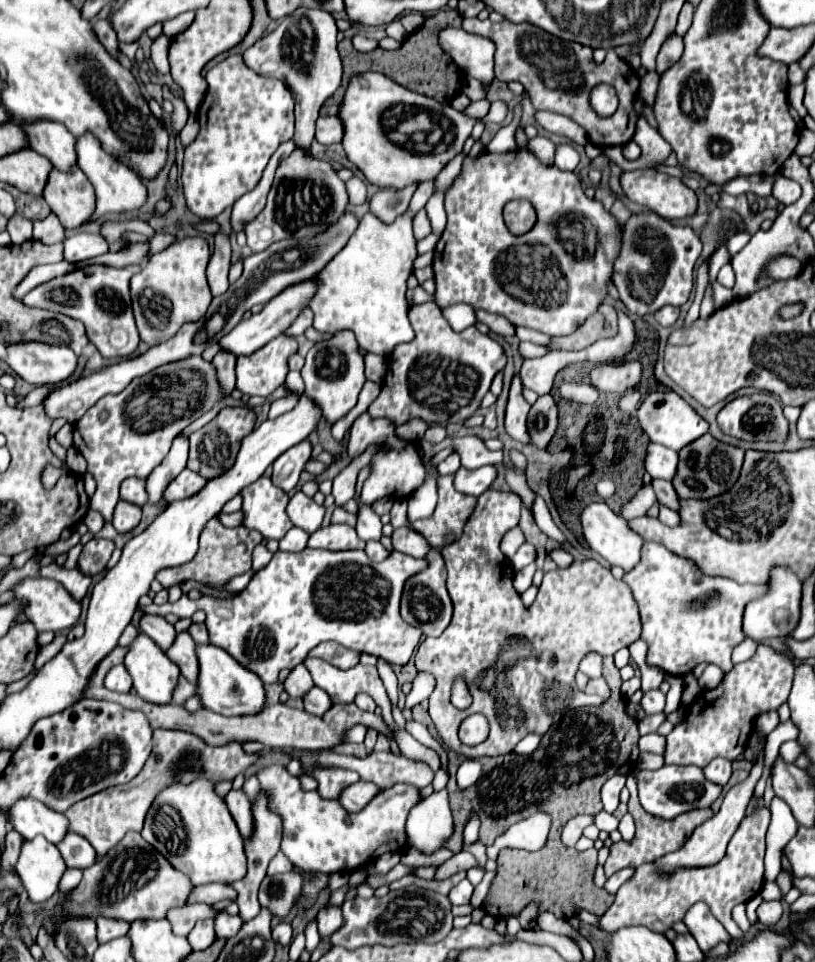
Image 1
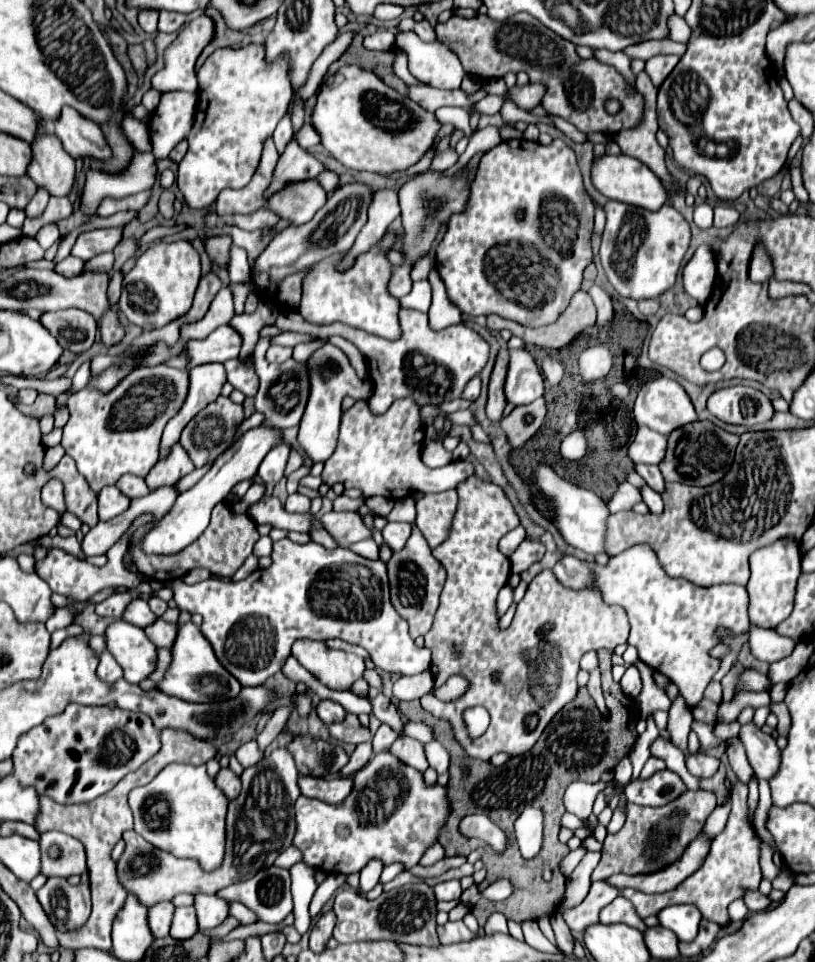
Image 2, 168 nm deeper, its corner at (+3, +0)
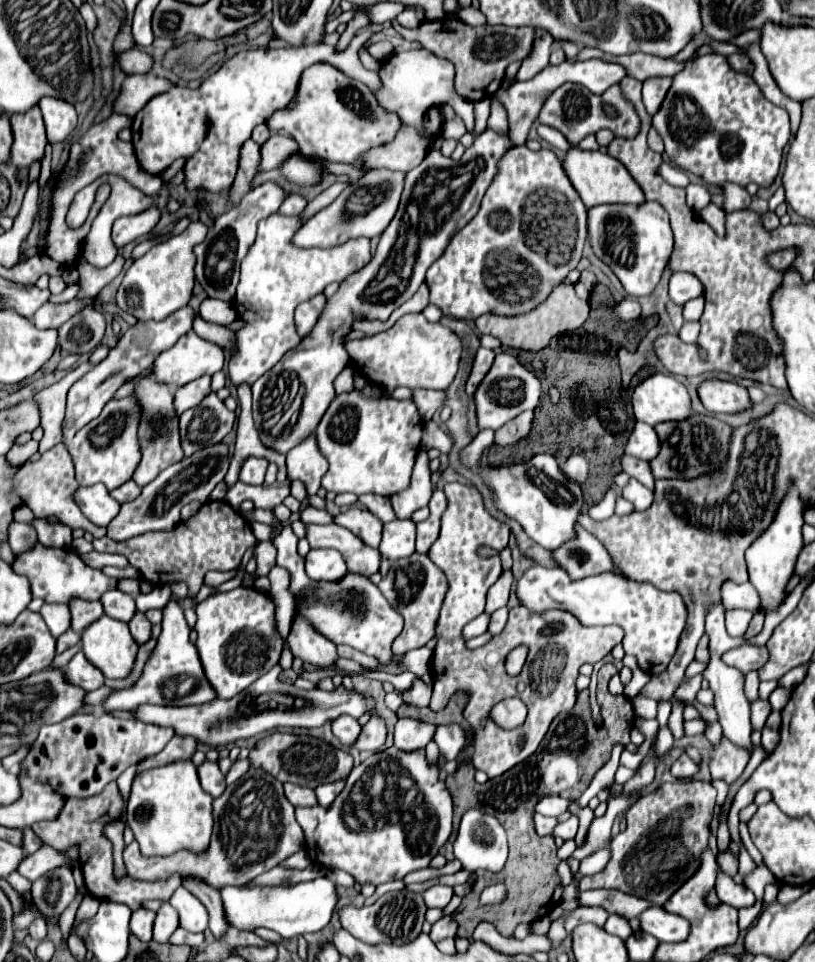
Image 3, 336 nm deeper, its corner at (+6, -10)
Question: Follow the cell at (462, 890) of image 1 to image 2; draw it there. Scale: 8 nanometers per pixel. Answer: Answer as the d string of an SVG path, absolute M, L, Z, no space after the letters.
M442 881L434 885L434 895L438 901L450 901L450 899L458 899L462 895L460 889L460 881Z

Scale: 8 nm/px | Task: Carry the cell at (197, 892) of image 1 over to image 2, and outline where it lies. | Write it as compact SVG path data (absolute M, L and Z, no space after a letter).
M268 867L258 871L246 881L238 881L218 891L226 901L240 901L252 909L260 921L278 925L292 911L290 873L280 867Z

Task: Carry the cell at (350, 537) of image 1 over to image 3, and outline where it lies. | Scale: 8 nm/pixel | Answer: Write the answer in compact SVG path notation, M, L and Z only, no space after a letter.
M349 507L347 511L339 513L333 519L335 525L341 525L345 529L349 529L353 535L357 535L365 545L369 547L377 547L381 541L381 529L383 525L377 521L377 517L373 517L367 509L359 509L359 507Z

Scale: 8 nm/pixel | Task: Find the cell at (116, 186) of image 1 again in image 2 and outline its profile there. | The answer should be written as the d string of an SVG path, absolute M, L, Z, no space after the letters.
M62 107L62 115L54 121L54 133L72 157L110 157L110 147L106 145L100 127L72 107Z

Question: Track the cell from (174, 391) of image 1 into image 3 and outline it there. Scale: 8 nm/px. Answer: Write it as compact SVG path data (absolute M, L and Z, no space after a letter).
M123 397L123 399L113 399L105 405L103 413L87 423L83 429L75 433L71 439L63 439L63 445L73 457L75 465L75 479L79 485L89 487L95 483L103 483L109 491L117 489L125 481L133 479L133 473L141 461L141 445L137 437L137 429L141 423L141 403L135 401L137 397Z

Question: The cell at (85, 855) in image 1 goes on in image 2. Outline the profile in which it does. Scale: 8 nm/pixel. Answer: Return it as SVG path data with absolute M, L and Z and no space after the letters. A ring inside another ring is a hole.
M46 831L40 835L38 843L40 843L40 853L42 853L42 875L70 877L70 875L82 875L86 871L86 851L78 839L66 833ZM52 845L60 847L58 859L48 857L48 849Z

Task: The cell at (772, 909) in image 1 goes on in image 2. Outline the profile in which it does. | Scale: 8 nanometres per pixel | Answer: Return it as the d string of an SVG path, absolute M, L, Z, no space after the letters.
M746 891L746 895L742 897L744 903L748 905L748 909L754 913L754 911L762 911L770 905L770 899L766 895L762 895L760 891Z

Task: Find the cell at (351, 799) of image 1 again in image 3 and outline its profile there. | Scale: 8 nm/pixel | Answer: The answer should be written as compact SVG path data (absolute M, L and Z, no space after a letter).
M285 783L285 795L295 807L315 807L317 805L317 795L309 787Z

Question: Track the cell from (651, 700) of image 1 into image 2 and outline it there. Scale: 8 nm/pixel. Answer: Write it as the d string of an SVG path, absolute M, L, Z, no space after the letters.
M630 665L624 673L624 677L620 679L620 687L628 697L638 697L642 691L642 681L640 681L640 673L634 665Z

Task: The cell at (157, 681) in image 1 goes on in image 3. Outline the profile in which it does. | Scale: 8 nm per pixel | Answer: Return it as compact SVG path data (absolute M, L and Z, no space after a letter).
M103 615L81 635L85 657L103 671L107 679L125 679L131 675L139 645L131 637L127 623Z

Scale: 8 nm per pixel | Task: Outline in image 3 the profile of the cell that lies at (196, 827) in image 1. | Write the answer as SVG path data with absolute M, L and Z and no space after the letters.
M191 761L183 763L171 763L165 767L149 769L133 779L131 785L131 797L129 797L129 813L127 813L127 825L135 833L135 839L141 847L141 853L145 857L167 857L177 851L191 851L191 853L205 853L209 849L211 831L213 831L213 797L203 791L197 775L197 767Z

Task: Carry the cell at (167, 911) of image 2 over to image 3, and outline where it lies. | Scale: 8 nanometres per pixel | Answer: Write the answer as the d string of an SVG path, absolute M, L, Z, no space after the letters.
M139 909L133 911L131 915L131 933L139 937L141 941L151 941L153 939L153 921L155 921L155 911L149 909Z

